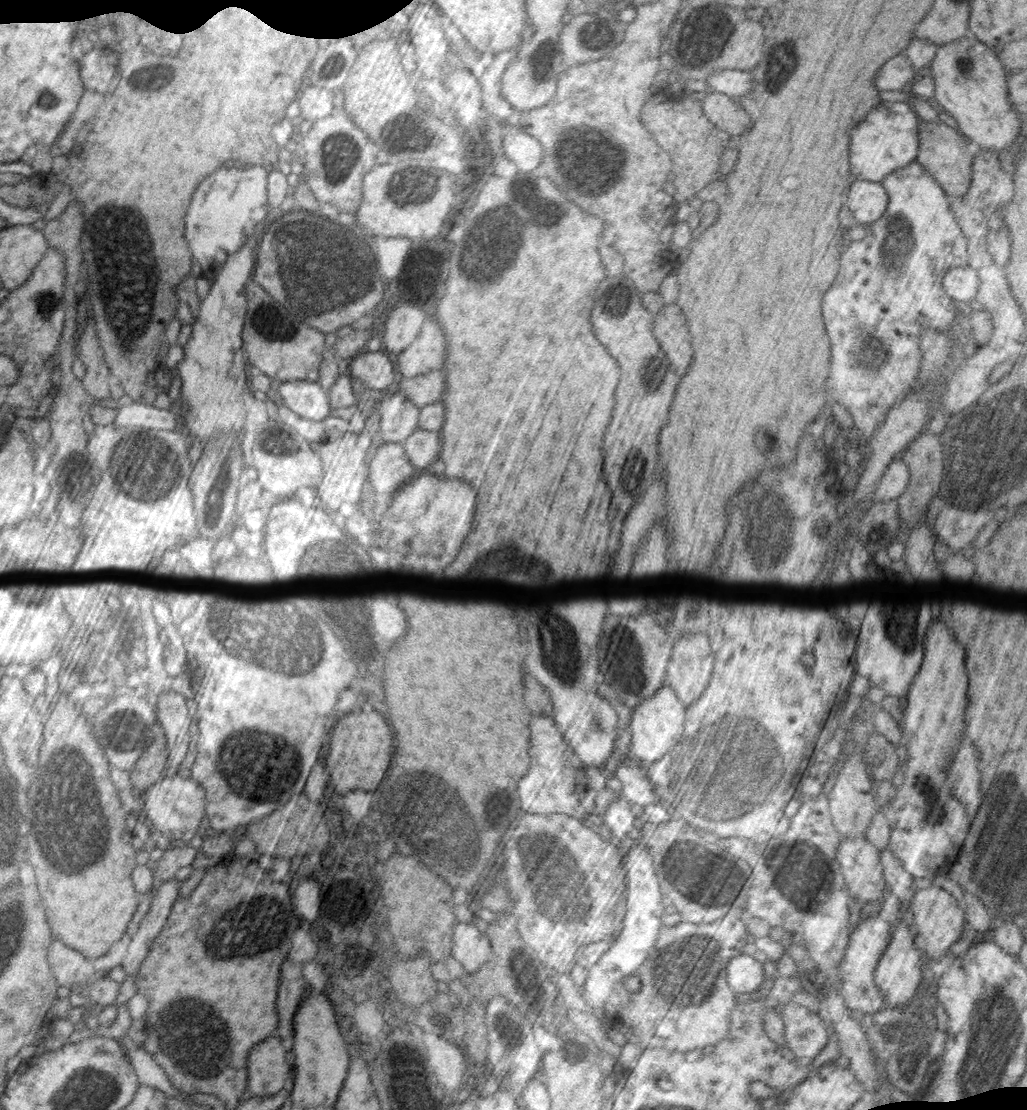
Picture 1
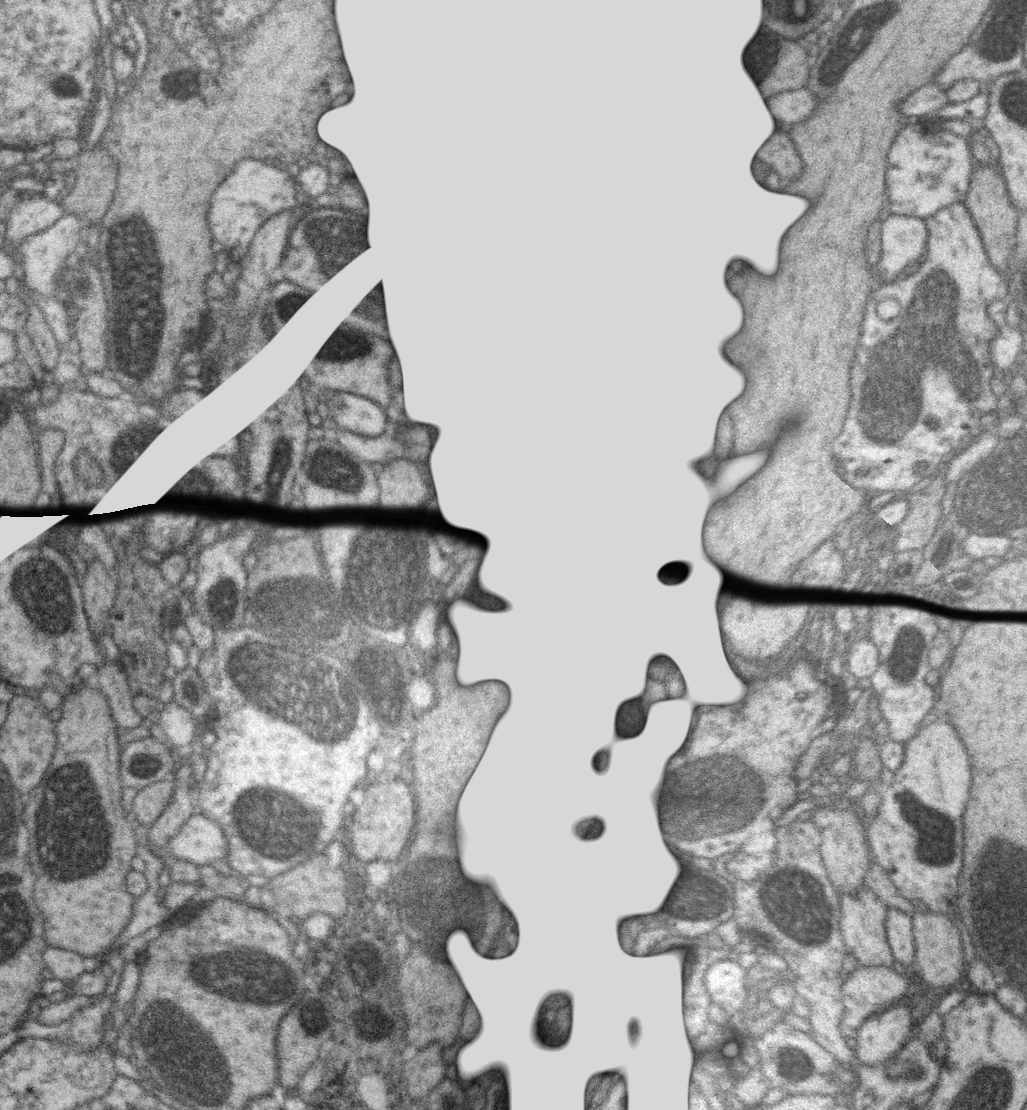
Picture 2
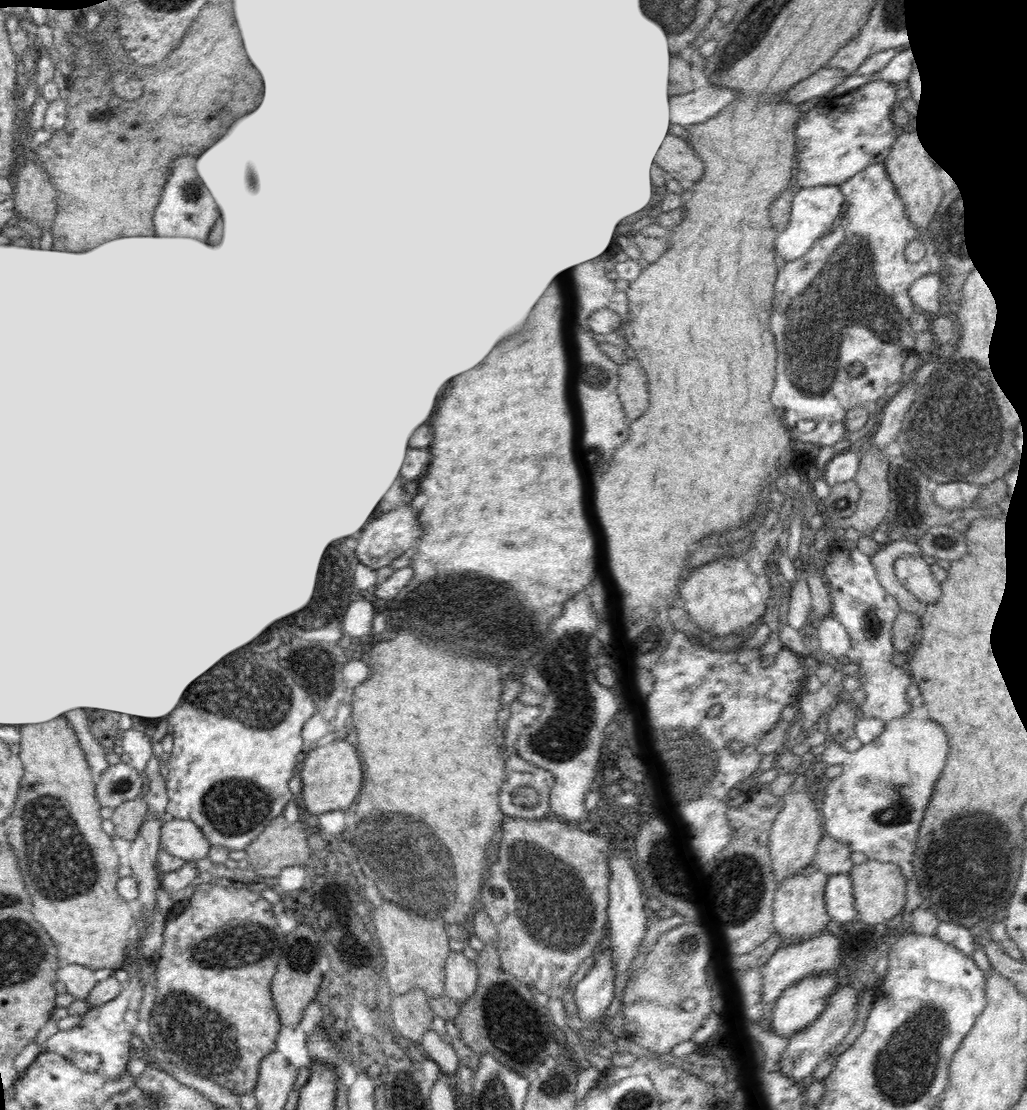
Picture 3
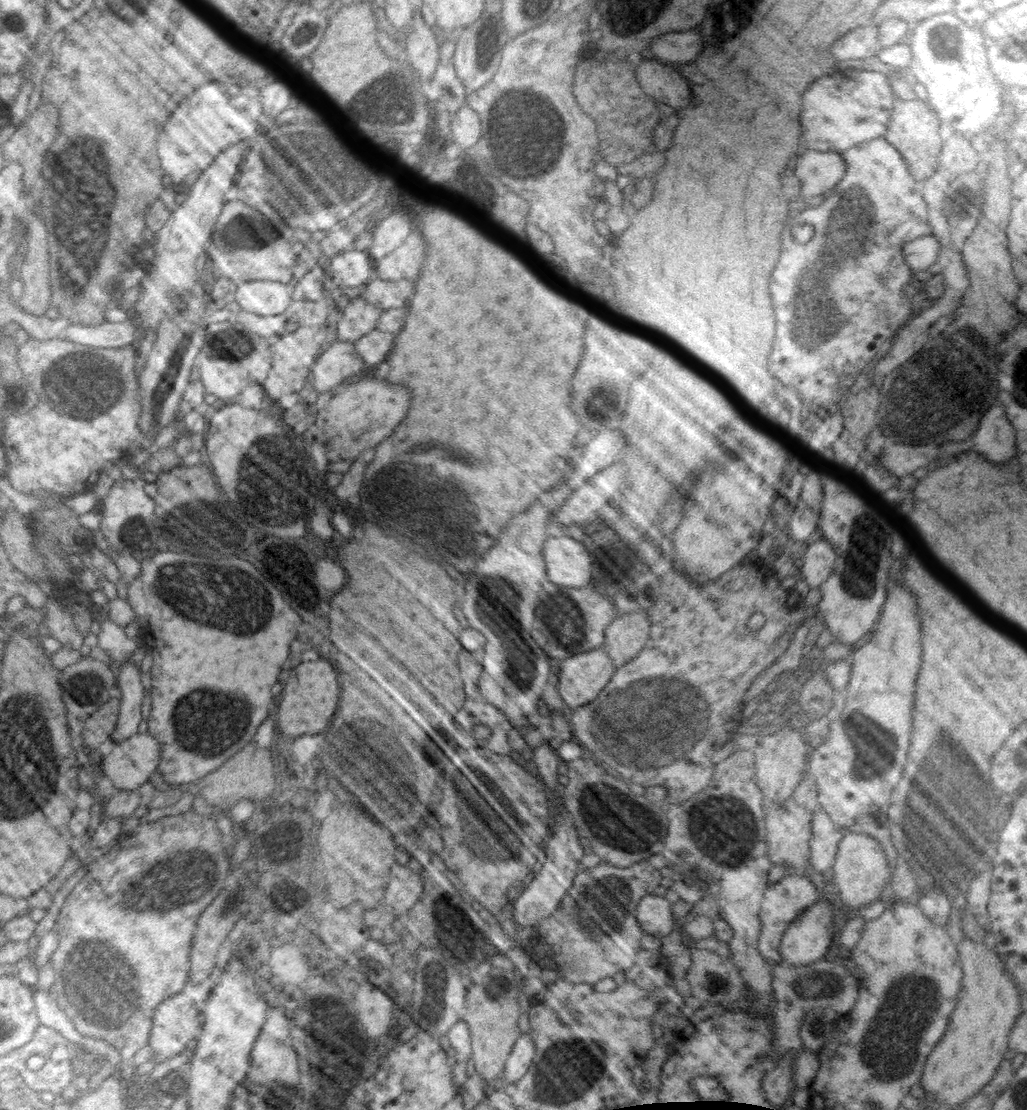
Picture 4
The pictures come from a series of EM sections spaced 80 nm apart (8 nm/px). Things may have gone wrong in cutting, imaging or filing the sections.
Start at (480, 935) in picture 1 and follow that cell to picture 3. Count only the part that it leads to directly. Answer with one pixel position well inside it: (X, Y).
(462, 975)

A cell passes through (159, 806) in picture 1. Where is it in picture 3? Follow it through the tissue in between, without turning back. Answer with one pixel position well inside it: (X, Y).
(180, 837)

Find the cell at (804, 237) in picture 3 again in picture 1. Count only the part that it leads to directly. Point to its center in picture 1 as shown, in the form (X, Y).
(866, 201)

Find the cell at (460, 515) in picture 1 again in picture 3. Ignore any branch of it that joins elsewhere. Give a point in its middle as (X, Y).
(389, 536)

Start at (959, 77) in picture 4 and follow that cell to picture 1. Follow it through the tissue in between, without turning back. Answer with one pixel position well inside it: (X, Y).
(970, 81)

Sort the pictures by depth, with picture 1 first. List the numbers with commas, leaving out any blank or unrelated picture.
1, 4, 2, 3

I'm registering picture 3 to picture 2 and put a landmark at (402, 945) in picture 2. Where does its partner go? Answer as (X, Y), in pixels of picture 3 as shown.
(368, 886)

